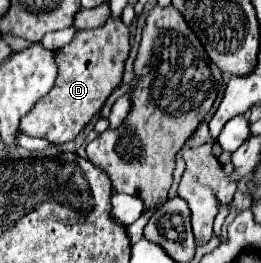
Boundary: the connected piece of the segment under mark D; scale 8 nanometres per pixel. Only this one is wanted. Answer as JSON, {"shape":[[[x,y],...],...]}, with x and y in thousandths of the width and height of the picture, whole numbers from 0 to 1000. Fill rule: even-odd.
{"shape":[[[418,61],[402,99],[364,114],[303,114],[287,144],[218,190],[218,304],[180,365],[80,449],[73,494],[126,525],[172,525],[203,548],[280,532],[341,456],[387,418],[418,357],[471,297],[471,243],[494,205],[494,106],[464,68]]]}

